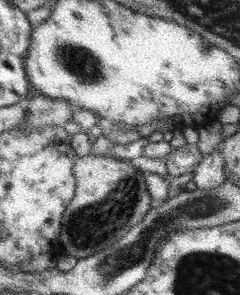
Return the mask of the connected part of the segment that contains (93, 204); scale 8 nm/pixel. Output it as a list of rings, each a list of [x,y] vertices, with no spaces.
[[[87,155],[73,162],[74,192],[61,214],[58,242],[61,252],[81,259],[108,248],[149,209],[150,198],[142,175],[128,164],[109,155]]]

